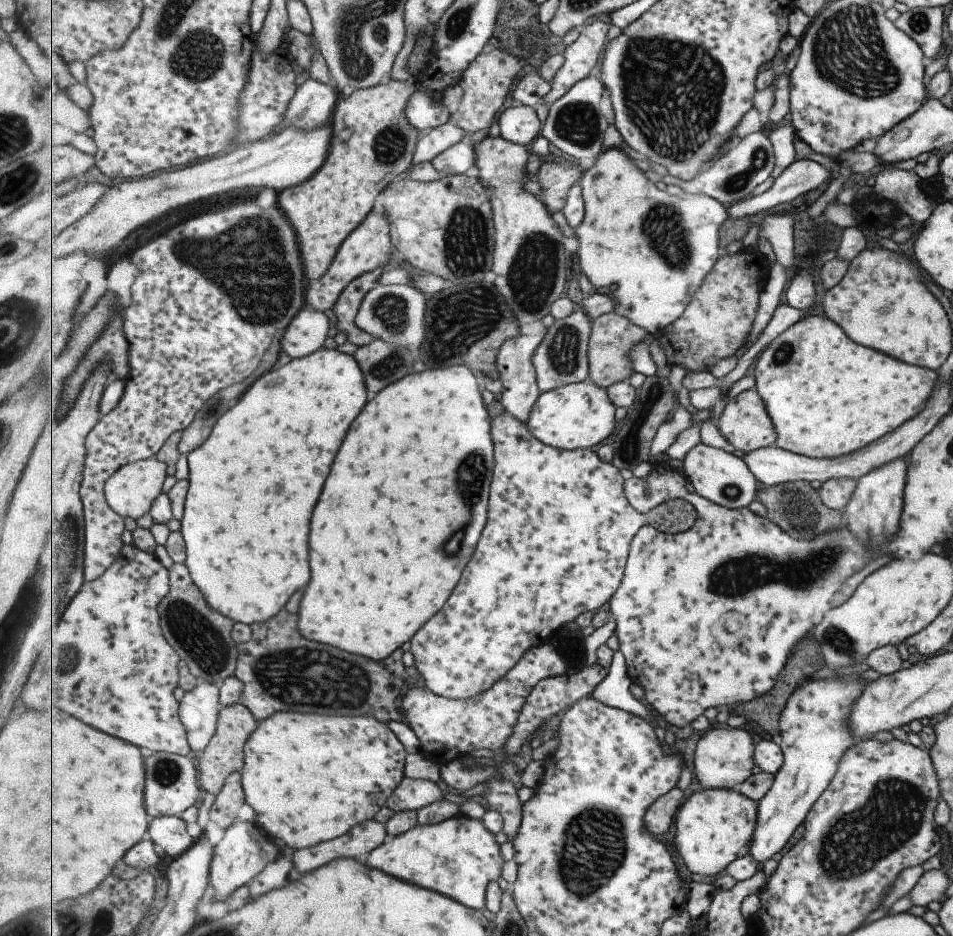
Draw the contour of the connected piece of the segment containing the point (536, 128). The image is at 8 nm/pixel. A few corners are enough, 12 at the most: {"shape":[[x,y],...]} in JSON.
{"shape":[[511,102],[500,137],[527,146],[542,134],[535,107]]}

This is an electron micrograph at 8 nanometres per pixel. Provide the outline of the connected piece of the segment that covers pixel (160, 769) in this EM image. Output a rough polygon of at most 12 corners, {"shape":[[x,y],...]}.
{"shape":[[148,753],[151,818],[197,806],[201,788],[189,758]]}

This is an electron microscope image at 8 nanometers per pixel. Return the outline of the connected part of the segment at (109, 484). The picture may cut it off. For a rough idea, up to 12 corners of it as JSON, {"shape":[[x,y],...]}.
{"shape":[[129,463],[106,482],[108,503],[134,520],[163,493],[168,464]]}

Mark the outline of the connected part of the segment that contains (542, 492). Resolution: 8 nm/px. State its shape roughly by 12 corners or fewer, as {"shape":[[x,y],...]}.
{"shape":[[493,419],[489,522],[410,641],[489,690],[612,600],[648,518],[620,468]]}

